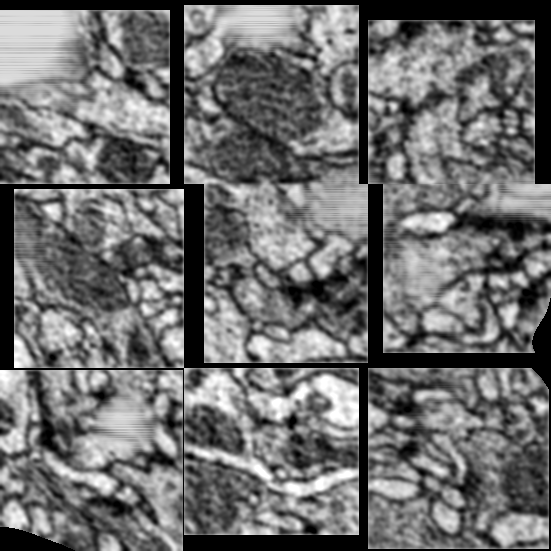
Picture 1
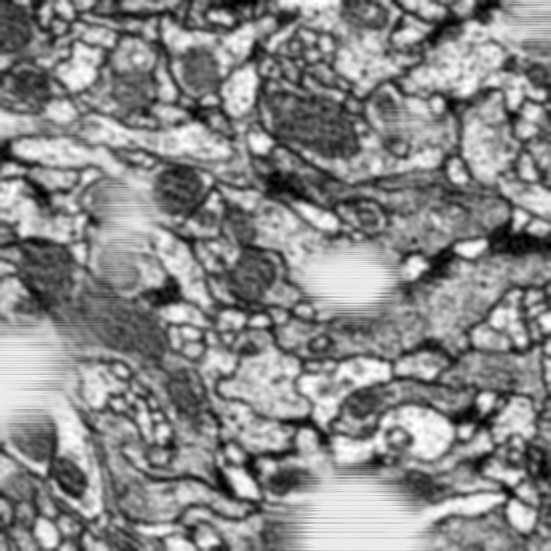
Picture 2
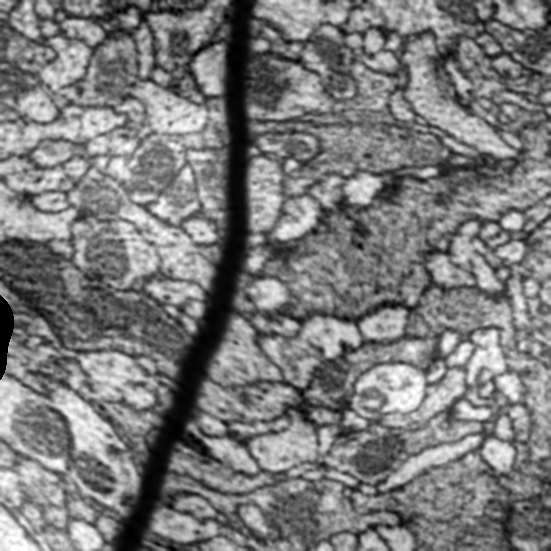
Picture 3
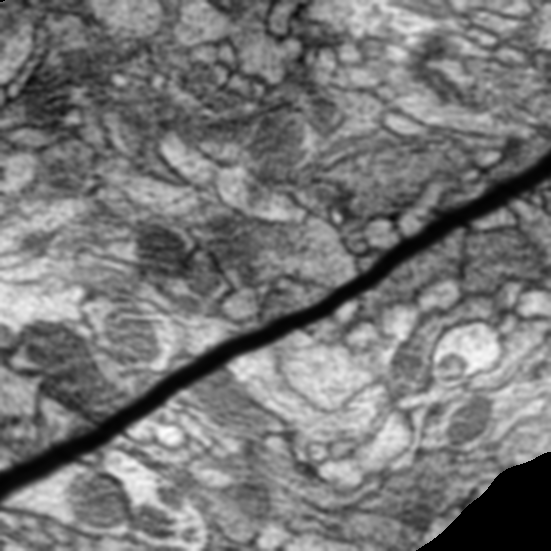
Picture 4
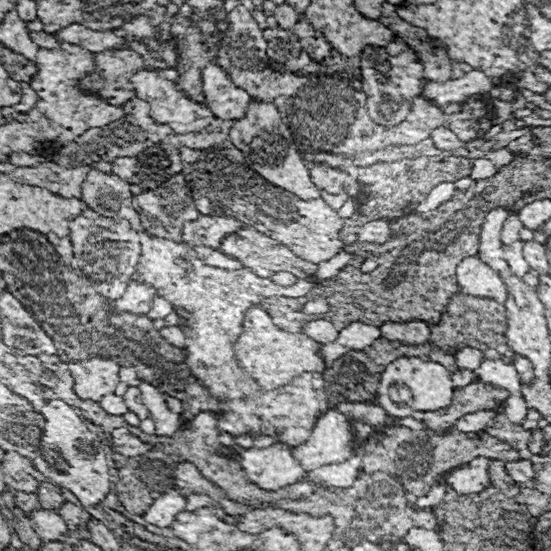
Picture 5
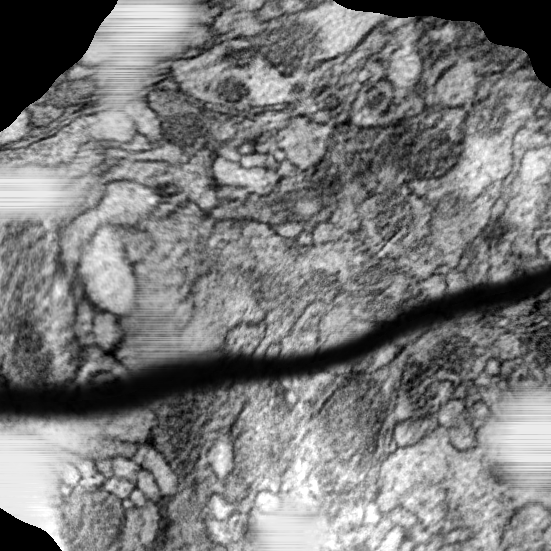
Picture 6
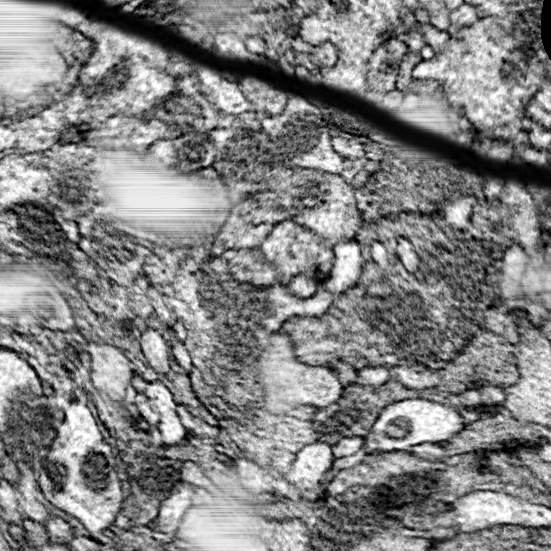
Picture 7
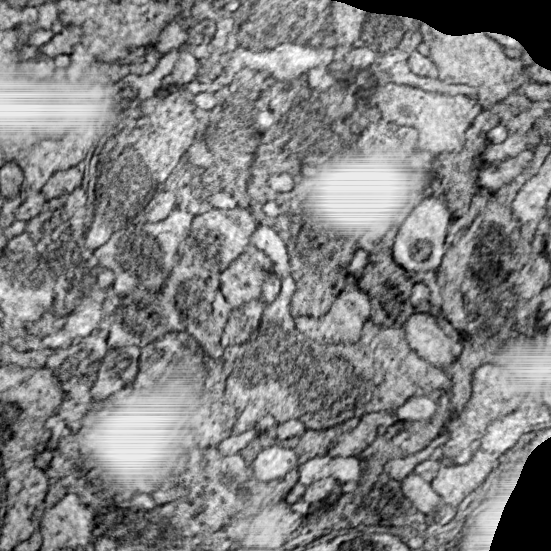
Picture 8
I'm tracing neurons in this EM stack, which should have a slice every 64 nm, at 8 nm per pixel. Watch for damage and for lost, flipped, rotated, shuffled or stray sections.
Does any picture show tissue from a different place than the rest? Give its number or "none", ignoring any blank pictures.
none

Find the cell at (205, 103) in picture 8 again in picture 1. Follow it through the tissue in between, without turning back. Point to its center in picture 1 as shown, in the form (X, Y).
(397, 164)

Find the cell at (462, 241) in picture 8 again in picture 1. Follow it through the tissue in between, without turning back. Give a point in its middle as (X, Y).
(303, 453)

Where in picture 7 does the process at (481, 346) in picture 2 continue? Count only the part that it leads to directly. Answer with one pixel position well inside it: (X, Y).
(502, 322)

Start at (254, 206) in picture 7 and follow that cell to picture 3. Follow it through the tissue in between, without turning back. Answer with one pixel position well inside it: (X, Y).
(203, 232)

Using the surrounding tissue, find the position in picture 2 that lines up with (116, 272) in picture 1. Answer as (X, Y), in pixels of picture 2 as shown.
(153, 314)

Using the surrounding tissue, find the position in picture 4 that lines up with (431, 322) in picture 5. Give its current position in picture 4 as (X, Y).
(454, 277)

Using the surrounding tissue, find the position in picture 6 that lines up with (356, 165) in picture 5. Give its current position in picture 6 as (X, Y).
(305, 415)

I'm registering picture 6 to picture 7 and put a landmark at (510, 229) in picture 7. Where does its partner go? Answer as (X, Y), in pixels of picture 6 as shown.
(187, 496)

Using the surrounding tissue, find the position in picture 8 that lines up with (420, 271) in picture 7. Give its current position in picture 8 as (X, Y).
(295, 177)

